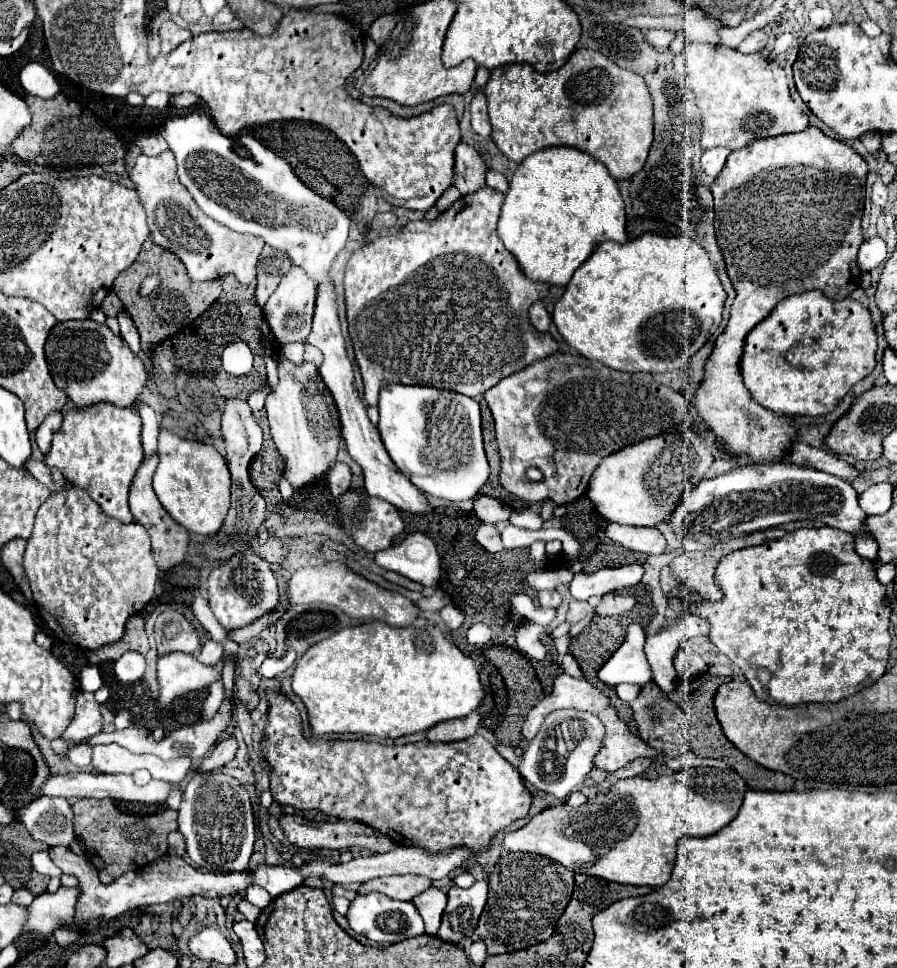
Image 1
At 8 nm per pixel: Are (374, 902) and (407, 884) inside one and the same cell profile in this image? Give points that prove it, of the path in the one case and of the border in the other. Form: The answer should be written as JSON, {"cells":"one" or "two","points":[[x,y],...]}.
{"cells":"two","points":[[358,894],[366,895],[369,893],[382,893],[383,895],[387,895],[387,897],[390,897],[394,900],[412,901]]}

